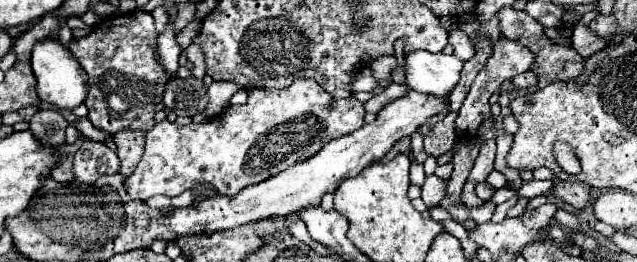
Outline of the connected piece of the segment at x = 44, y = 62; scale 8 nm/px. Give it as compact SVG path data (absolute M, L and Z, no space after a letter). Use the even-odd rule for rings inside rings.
M55 38L41 40L33 46L31 68L37 78L37 94L43 102L57 106L59 110L73 110L75 106L83 104L87 98L87 72L81 68L79 60Z

